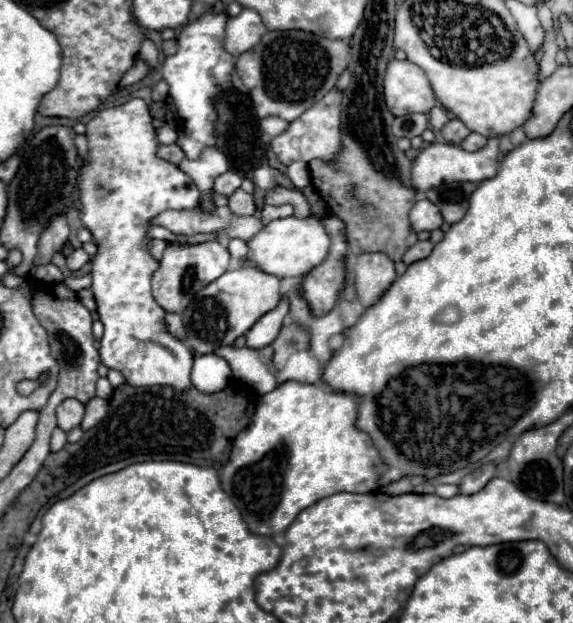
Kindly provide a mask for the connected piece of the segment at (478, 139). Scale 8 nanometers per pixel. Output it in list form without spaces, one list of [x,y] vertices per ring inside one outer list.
[[[470,133],[466,139],[464,139],[464,143],[462,143],[462,149],[466,149],[466,151],[478,151],[478,149],[482,149],[484,145],[486,145],[486,137],[482,137],[480,133]]]

